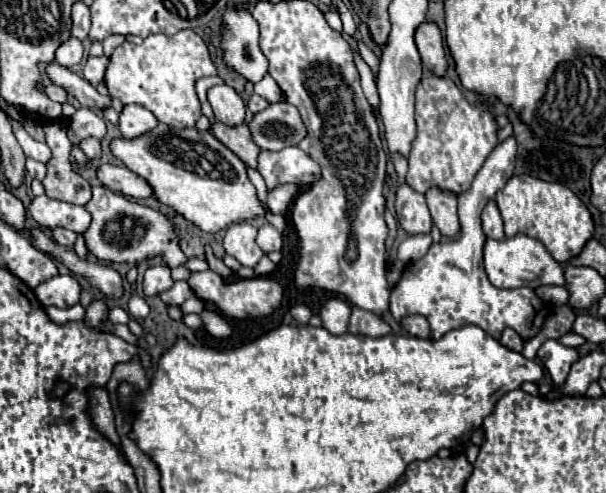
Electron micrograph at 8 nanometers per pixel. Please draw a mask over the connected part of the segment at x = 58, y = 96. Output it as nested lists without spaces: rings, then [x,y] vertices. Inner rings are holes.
[[[47,82],[47,84],[41,86],[41,92],[43,92],[47,98],[51,98],[53,102],[65,104],[65,90],[63,90],[61,86],[53,86],[51,82]]]

